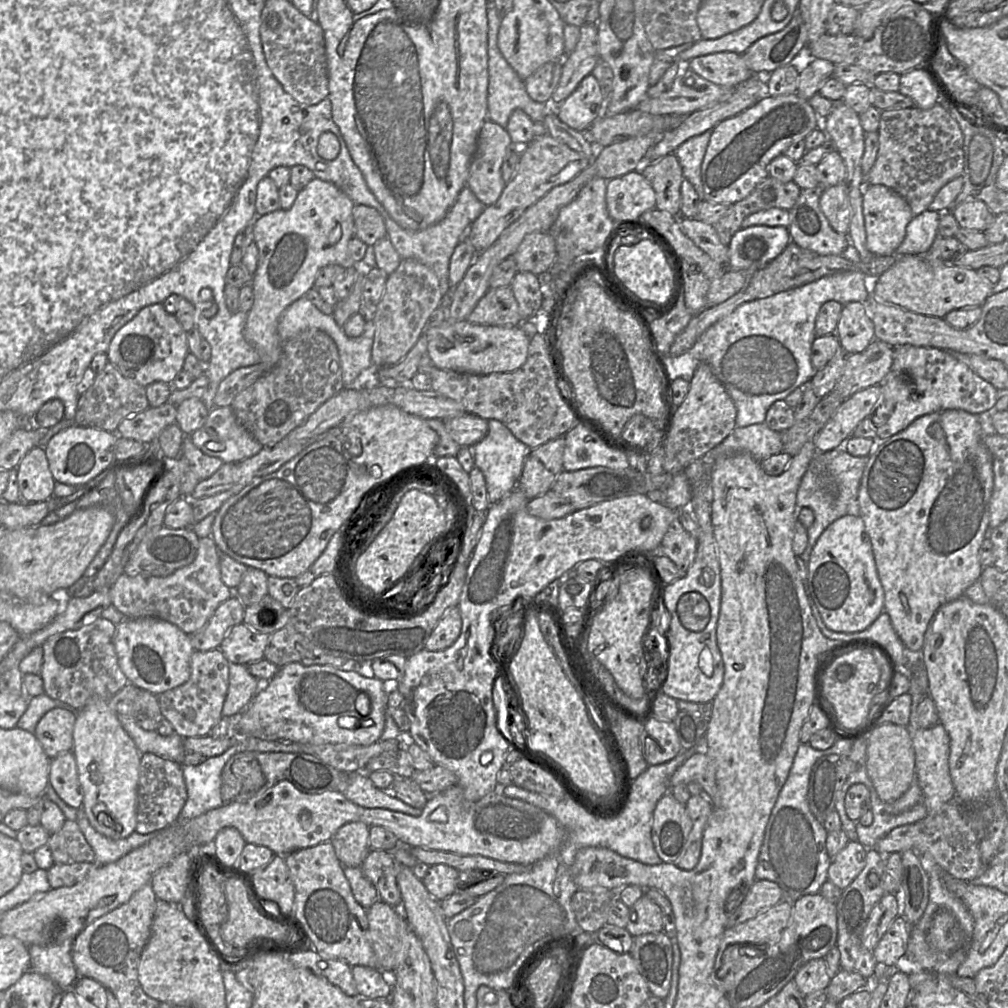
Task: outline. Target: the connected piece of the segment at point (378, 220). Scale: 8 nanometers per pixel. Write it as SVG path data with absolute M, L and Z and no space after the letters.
M354 205L354 236L366 245L375 245L387 237L387 230L382 215L373 207Z

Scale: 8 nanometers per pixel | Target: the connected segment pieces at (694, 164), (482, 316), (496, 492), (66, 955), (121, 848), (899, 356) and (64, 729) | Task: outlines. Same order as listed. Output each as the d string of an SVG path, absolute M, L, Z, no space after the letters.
M706 131L688 139L674 152L683 171L683 179L685 178L692 184L700 201L705 201L701 166L710 137L711 131Z
M510 286L490 288L467 318L472 324L520 326L522 317Z
M489 419L487 422L488 431L486 436L471 448L475 466L484 475L490 505L500 501L516 487L524 463L532 449L518 440L502 422L496 419Z
M67 940L60 945L29 946L30 970L48 977L59 990L73 987L79 978L72 960L73 940Z
M83 807L77 810L76 822L86 841L95 854L95 863L104 865L119 860L132 850L144 845L151 840L157 832L139 834L134 831L123 839L110 839L98 833L89 823Z
M900 345L893 347L893 363L881 384L881 399L871 419L876 427L874 440L887 440L905 430L917 418L941 410L963 410L979 415L994 409L998 390L989 382L974 373L952 353L932 347Z
M52 708L37 723L34 735L46 755L53 759L72 751L76 714L64 708Z

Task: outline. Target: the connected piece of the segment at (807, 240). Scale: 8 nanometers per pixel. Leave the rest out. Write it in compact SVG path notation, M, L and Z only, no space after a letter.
M801 190L789 211L790 241L819 255L842 255L850 244L848 235L836 232L829 224L819 204L818 190Z

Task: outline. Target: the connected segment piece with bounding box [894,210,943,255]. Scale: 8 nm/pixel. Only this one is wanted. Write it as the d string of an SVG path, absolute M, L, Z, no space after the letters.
M925 210L913 217L906 228L906 236L894 252L896 255L927 253L938 233L943 212Z

